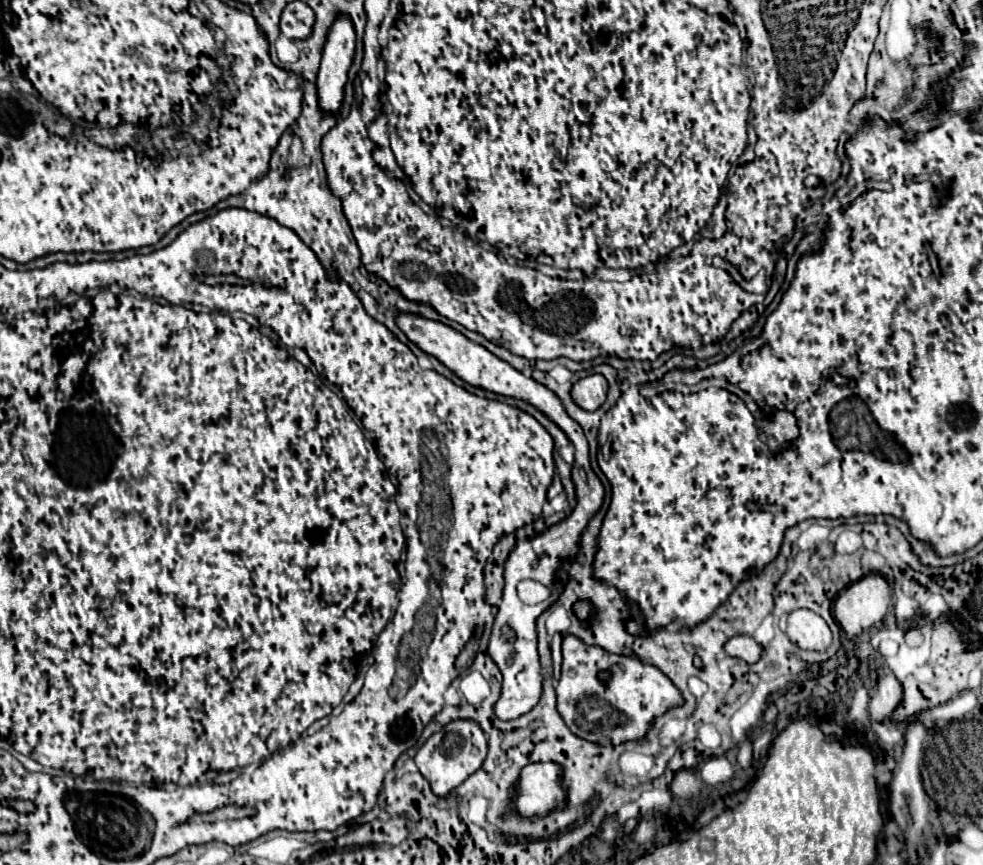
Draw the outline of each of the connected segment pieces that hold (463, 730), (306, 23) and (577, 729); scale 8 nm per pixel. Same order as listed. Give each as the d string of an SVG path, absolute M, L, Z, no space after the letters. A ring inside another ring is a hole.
M457 719L445 725L441 731L433 733L425 745L417 751L415 763L421 771L421 775L431 783L431 789L435 795L443 797L457 785L461 785L469 775L473 775L487 755L487 739L483 735L483 729L473 719Z
M291 1L281 15L281 33L289 39L305 39L315 23L315 13L305 1Z
M567 635L563 639L563 669L561 669L561 679L557 683L557 711L561 713L563 721L577 737L593 741L597 745L617 745L623 741L643 739L653 717L663 715L667 709L677 707L681 703L683 703L683 697L679 689L657 667L643 663L637 655L615 655L597 645L585 645L579 637L573 637L573 635ZM603 671L609 673L607 681L599 677L599 673ZM595 701L603 705L605 711L585 711L589 709L589 703L595 703Z

